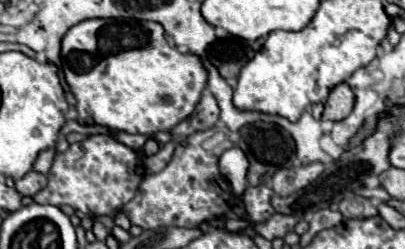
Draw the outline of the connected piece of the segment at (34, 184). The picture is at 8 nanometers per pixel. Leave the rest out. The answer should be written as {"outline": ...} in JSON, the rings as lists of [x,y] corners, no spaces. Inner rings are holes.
{"outline":[[[30,170],[26,176],[22,176],[20,180],[16,180],[16,190],[22,194],[22,196],[34,196],[38,190],[42,190],[46,186],[46,176],[36,172],[36,170]]]}

